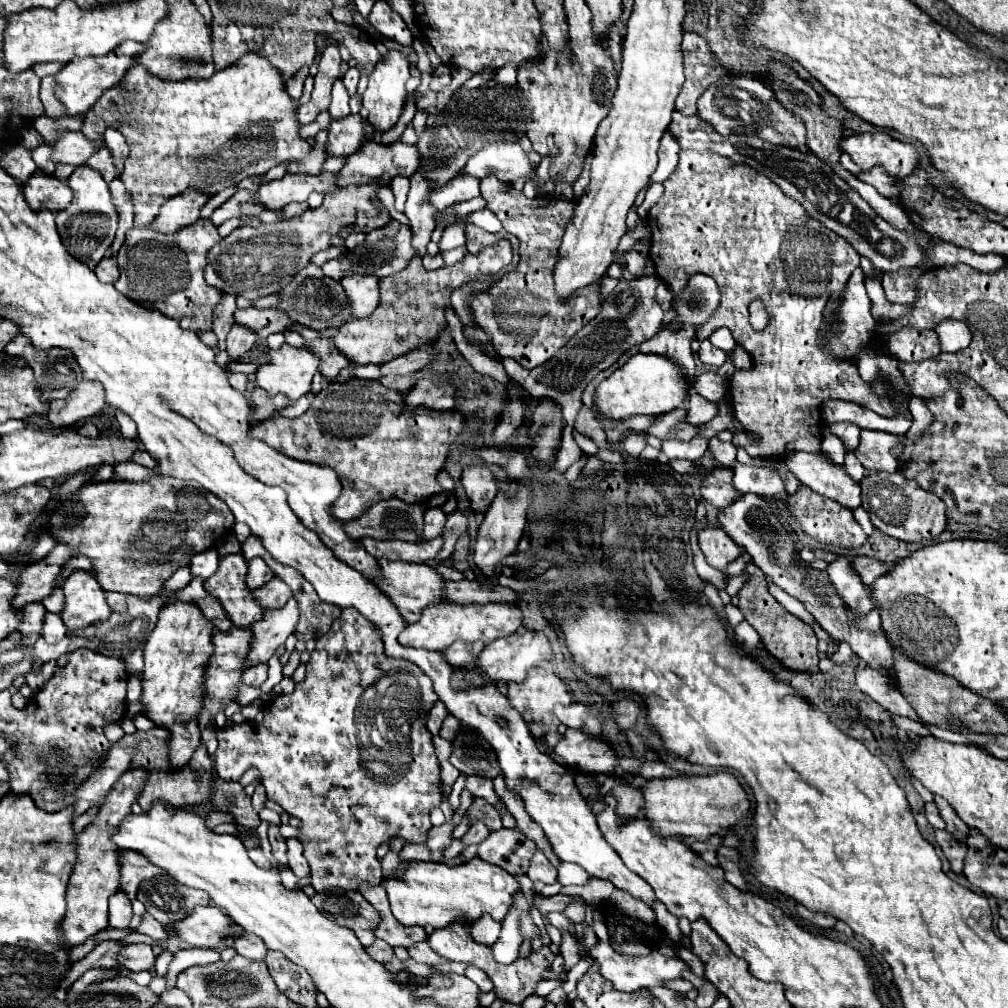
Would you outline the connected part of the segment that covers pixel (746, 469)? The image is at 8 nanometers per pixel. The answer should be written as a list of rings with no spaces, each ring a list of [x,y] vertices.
[[[736,463],[734,468],[734,489],[740,495],[754,493],[760,497],[782,497],[784,483],[774,470]]]

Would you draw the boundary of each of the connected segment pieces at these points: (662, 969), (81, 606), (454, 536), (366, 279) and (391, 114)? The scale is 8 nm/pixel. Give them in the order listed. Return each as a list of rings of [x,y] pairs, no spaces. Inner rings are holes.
[[[592,903],[586,907],[586,923],[594,929],[594,933],[598,935],[598,945],[590,951],[590,957],[598,963],[598,969],[600,969],[600,975],[604,979],[608,979],[614,989],[618,991],[626,991],[626,993],[634,993],[642,987],[654,987],[654,985],[662,985],[666,981],[672,981],[672,979],[678,979],[682,971],[688,971],[688,965],[684,965],[678,957],[666,957],[662,953],[658,953],[656,949],[646,955],[646,957],[626,957],[626,955],[620,955],[612,949],[610,945],[610,935],[608,935],[608,927],[606,927],[606,917],[600,909],[598,903]]]
[[[74,571],[64,583],[64,609],[60,617],[68,631],[82,629],[94,621],[110,617],[112,609],[106,603],[106,591],[100,589],[98,581],[90,571]]]
[[[458,511],[450,513],[448,519],[446,519],[446,525],[444,525],[444,547],[440,549],[440,553],[434,557],[436,563],[442,563],[446,561],[452,551],[454,551],[454,543],[458,541],[458,537],[466,531],[466,517]]]
[[[346,275],[340,283],[346,291],[352,317],[356,317],[356,319],[370,317],[370,313],[380,303],[378,277],[372,277],[372,275]]]
[[[390,51],[384,61],[380,61],[376,65],[376,69],[370,73],[368,77],[368,89],[362,97],[362,103],[364,107],[368,109],[368,123],[382,135],[384,131],[388,131],[390,127],[394,127],[402,115],[402,109],[406,105],[406,97],[408,97],[408,91],[406,91],[406,81],[410,77],[410,65],[408,65],[408,57],[404,53],[398,53],[398,51]]]

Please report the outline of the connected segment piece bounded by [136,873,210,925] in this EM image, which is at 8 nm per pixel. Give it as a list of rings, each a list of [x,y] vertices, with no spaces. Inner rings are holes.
[[[166,873],[142,881],[136,899],[144,903],[146,911],[162,925],[170,925],[170,921],[186,917],[186,913],[196,905],[210,905],[210,897],[206,897],[206,893],[186,889]]]

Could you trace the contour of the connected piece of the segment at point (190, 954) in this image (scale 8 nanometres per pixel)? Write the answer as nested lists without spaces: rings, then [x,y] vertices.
[[[182,949],[178,953],[174,953],[174,959],[168,965],[166,971],[166,989],[172,989],[178,973],[182,973],[182,969],[194,967],[194,965],[208,965],[220,961],[220,953],[216,949]]]

